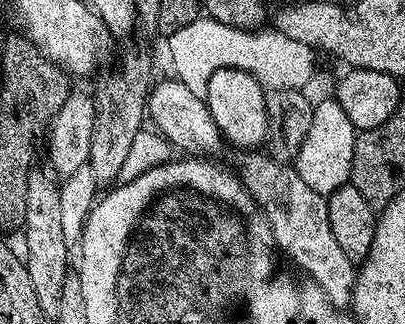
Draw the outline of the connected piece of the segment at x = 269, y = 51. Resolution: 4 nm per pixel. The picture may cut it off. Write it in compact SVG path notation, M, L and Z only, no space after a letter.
M199 17L190 25L169 36L173 73L194 95L207 98L210 76L222 69L246 70L267 90L303 90L314 73L316 51L272 27L246 30L227 27L209 17Z

